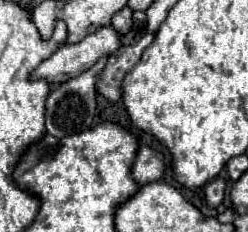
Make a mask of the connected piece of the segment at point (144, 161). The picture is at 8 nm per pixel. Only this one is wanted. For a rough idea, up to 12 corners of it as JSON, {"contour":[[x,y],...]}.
{"contour":[[140,146],[132,166],[134,180],[144,186],[164,176],[164,154]]}

